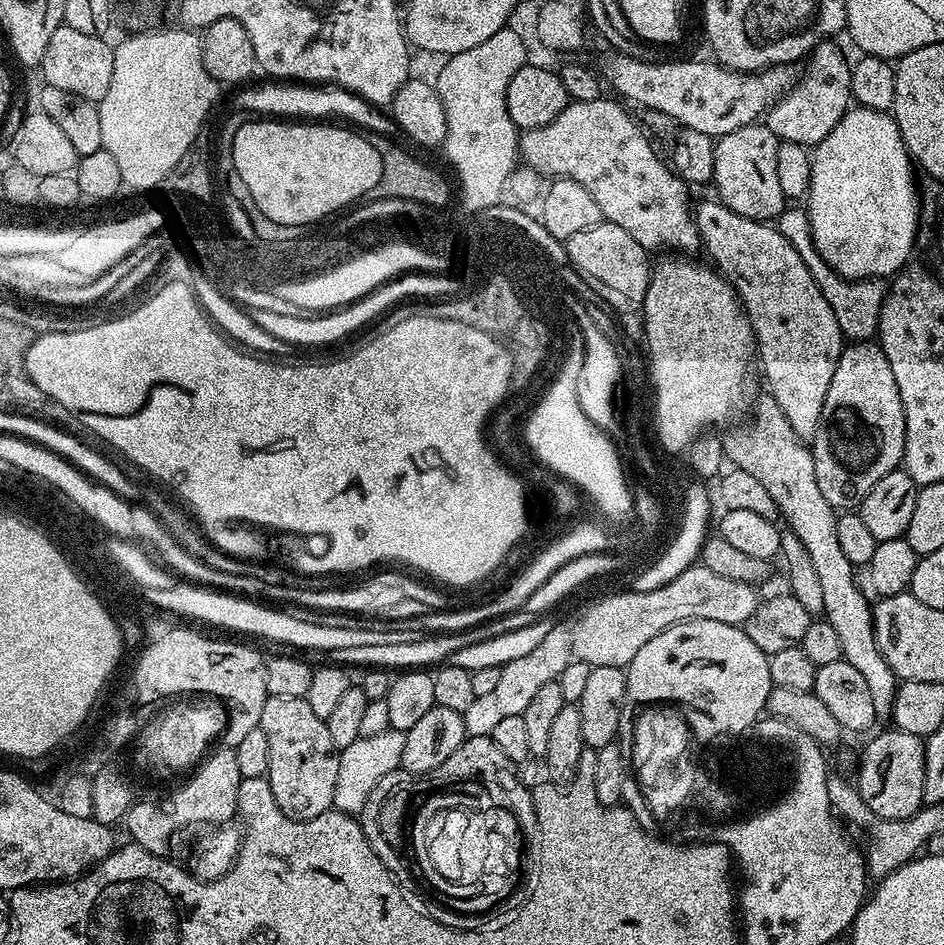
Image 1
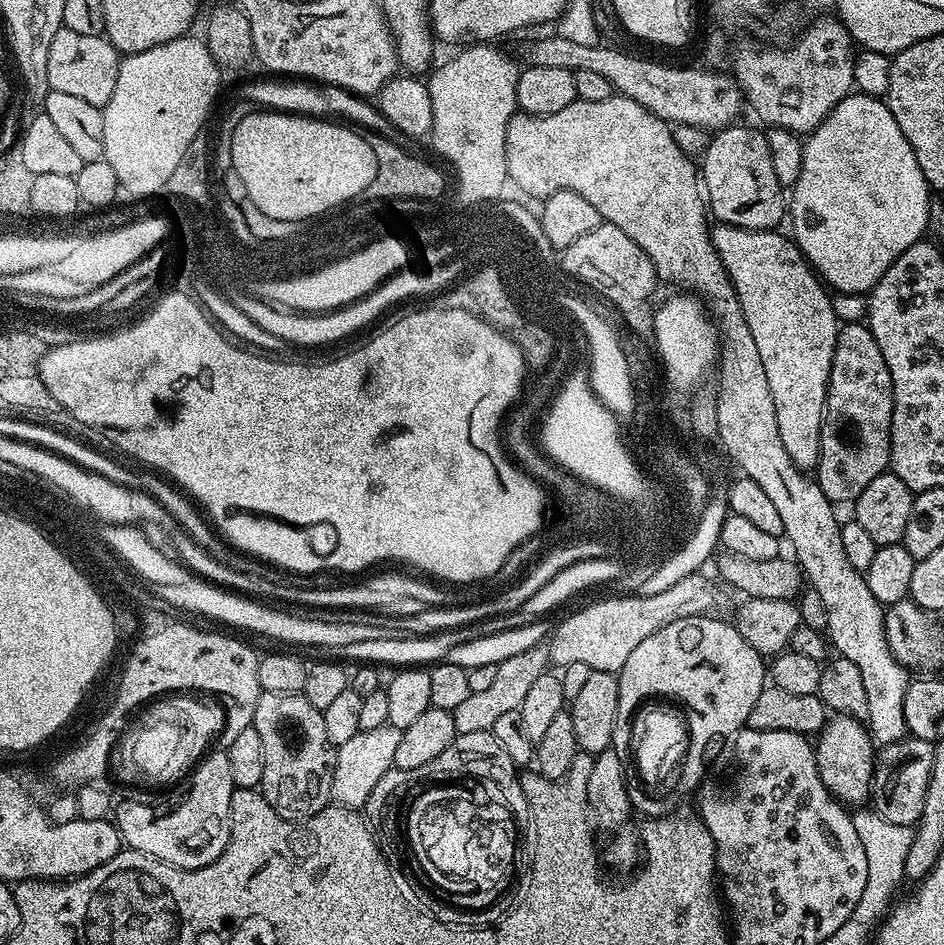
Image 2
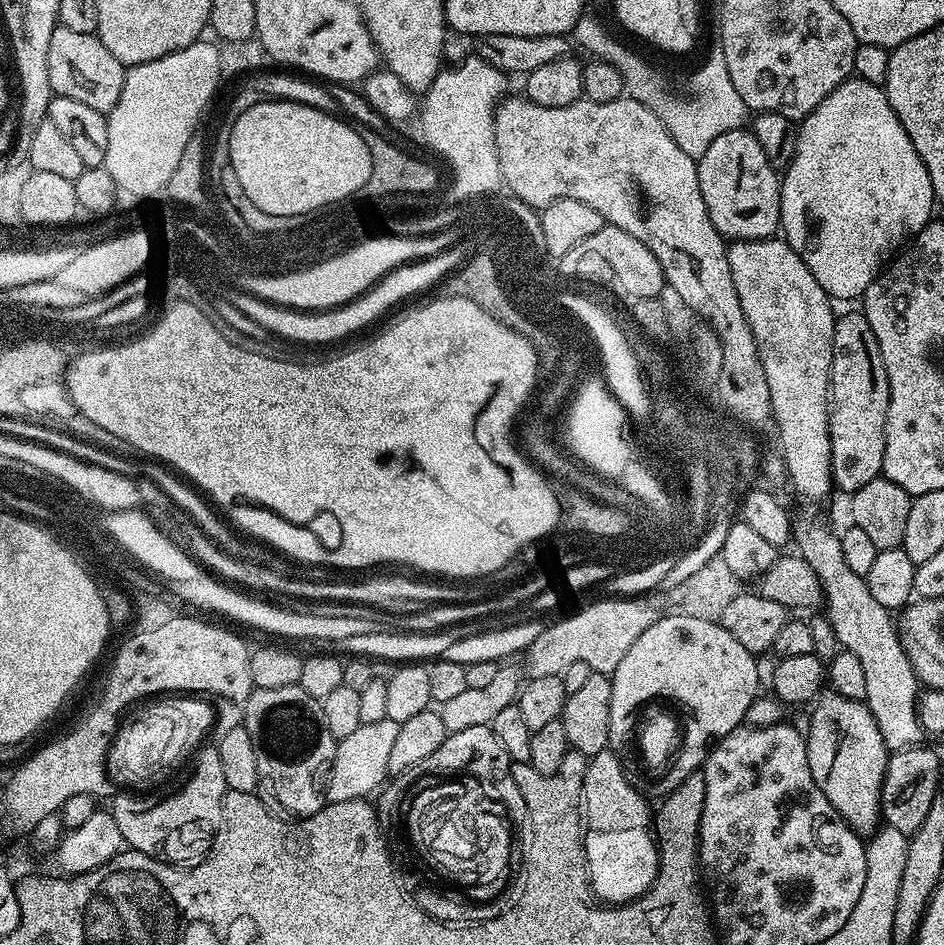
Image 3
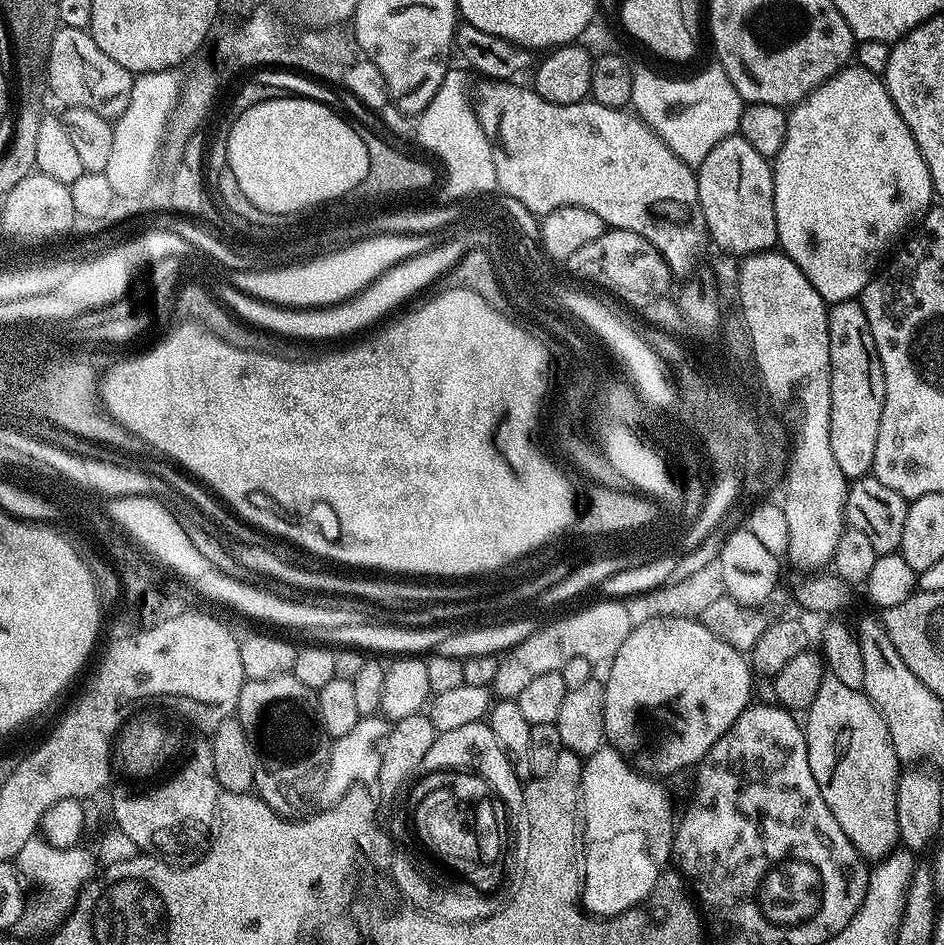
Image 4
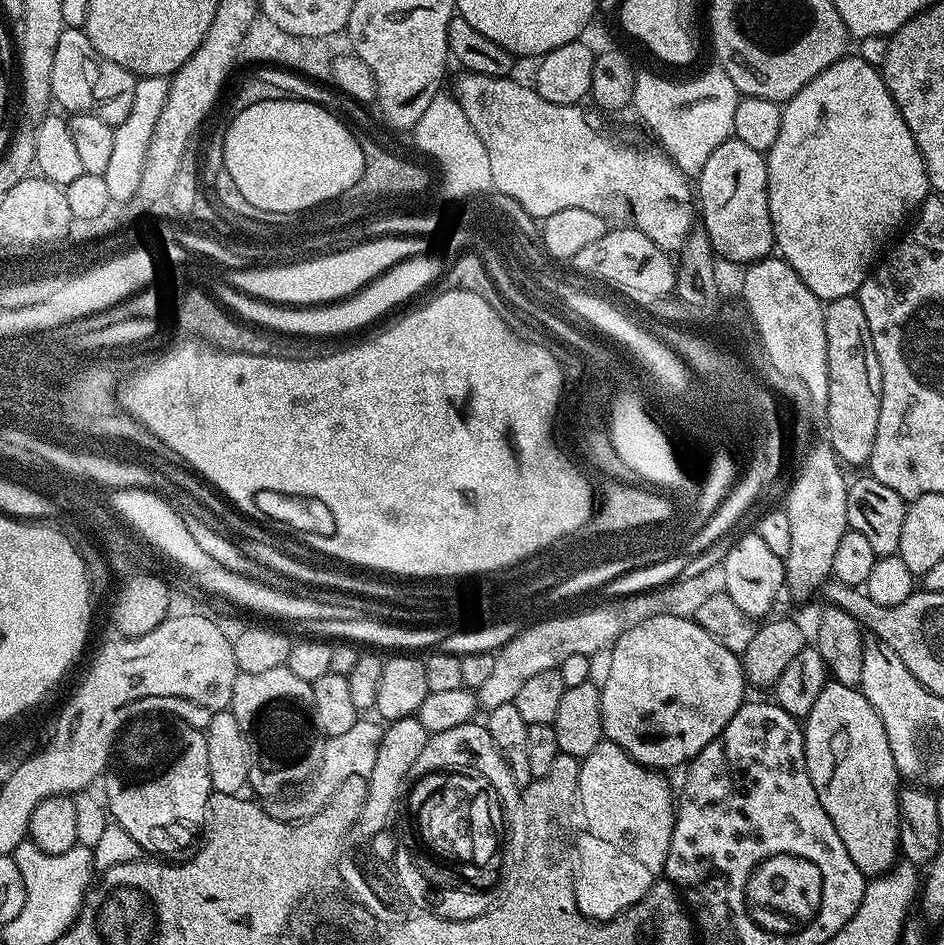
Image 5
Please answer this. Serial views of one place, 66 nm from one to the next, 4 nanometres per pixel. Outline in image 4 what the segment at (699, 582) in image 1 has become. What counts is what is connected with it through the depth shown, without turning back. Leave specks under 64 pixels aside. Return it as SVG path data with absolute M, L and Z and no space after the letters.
M609 598L602 603L605 604L592 604L573 616L564 616L553 624L540 626L520 645L503 653L494 685L495 693L502 698L514 698L522 694L522 689L538 678L538 674L558 672L566 666L566 662L570 662L570 658L586 658L594 666L611 661L633 627L623 603Z

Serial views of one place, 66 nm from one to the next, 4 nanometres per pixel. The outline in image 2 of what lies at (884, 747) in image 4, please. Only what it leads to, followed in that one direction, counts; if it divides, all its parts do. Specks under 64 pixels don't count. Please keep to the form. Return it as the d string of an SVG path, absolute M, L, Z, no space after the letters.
M836 714L825 723L818 739L815 745L816 761L819 776L828 791L841 803L850 806L865 803L871 795L872 770L876 753L867 727L853 716Z

